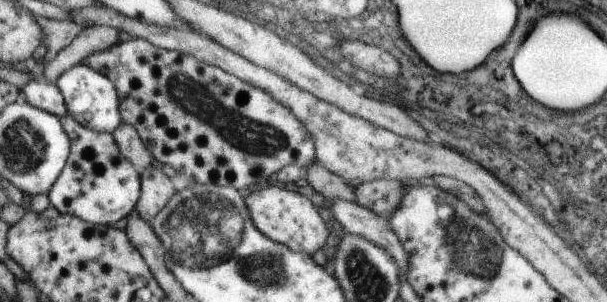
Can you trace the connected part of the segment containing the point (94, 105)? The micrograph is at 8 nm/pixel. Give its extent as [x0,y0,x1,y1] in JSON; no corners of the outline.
[58,65,124,133]

